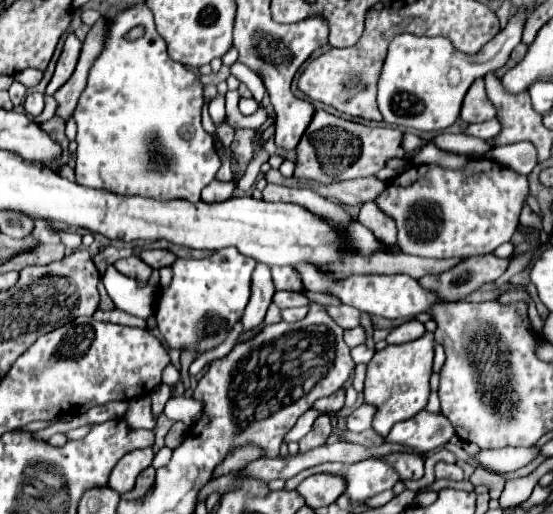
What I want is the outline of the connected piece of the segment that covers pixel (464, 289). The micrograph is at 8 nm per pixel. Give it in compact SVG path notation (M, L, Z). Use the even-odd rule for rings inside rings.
M493 254L473 256L445 274L429 274L419 278L419 284L435 292L443 302L455 302L469 296L479 286L497 280L507 270L507 264L509 258L497 258Z

